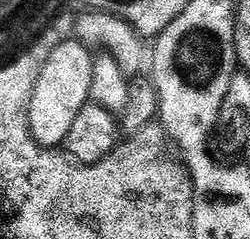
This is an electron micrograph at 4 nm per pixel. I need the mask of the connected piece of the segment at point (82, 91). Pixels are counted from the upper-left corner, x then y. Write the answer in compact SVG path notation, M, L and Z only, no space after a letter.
M65 39L52 48L48 62L40 68L28 108L28 126L32 138L44 149L63 146L78 111L82 111L82 107L89 104L93 60L93 50L84 46L81 41Z

